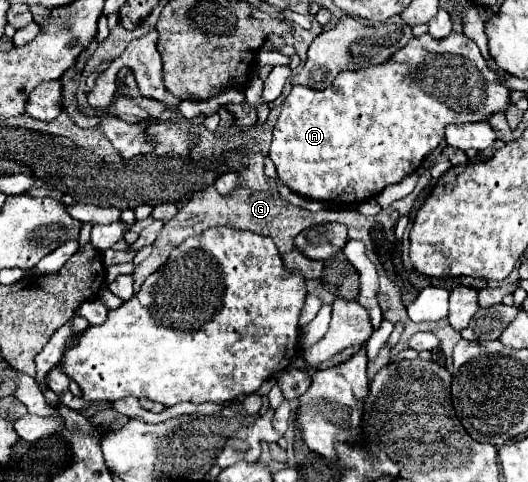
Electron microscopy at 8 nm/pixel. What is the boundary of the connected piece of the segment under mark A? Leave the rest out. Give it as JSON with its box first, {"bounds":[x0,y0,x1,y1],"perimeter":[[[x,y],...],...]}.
{"bounds":[270,33,510,203],"perimeter":[[[428,33],[422,35],[422,37],[414,37],[410,39],[410,43],[406,47],[402,47],[398,53],[394,53],[386,63],[380,63],[380,65],[370,65],[366,67],[364,71],[340,71],[338,77],[334,79],[334,83],[330,87],[326,87],[324,91],[316,91],[316,89],[308,89],[308,87],[292,87],[290,95],[284,99],[284,105],[282,105],[282,113],[276,121],[276,127],[274,127],[274,137],[272,137],[272,145],[270,145],[270,159],[274,161],[276,169],[278,169],[278,179],[288,187],[292,189],[294,193],[306,197],[306,199],[314,199],[314,201],[334,201],[334,203],[362,203],[370,197],[376,197],[378,193],[382,193],[388,185],[396,185],[400,183],[406,175],[414,173],[422,159],[434,149],[438,147],[438,143],[442,141],[442,131],[446,125],[450,123],[474,123],[474,121],[486,121],[492,113],[496,111],[504,111],[508,107],[508,95],[510,95],[510,89],[504,87],[496,73],[486,65],[478,45],[468,39],[466,35],[462,33],[450,33],[448,37],[444,39],[432,39]]]}

